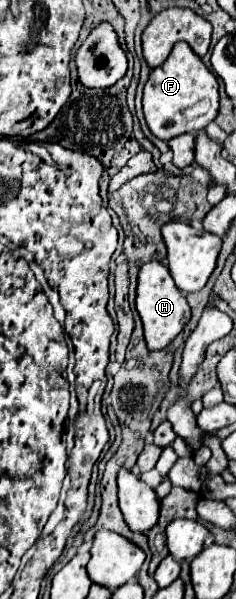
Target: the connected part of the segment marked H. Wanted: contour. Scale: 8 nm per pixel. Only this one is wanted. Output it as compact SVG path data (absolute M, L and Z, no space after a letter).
M148 261L138 271L138 287L136 287L136 311L144 325L144 339L148 341L148 349L158 351L164 349L190 321L190 305L180 289L174 285L174 279L166 265L160 261Z

